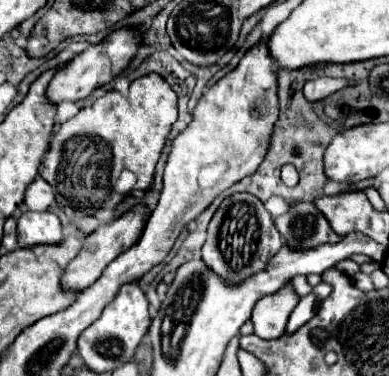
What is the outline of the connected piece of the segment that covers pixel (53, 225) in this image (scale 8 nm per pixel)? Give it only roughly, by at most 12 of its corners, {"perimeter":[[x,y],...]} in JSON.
{"perimeter":[[22,212],[18,246],[58,244],[62,226],[52,212]]}

